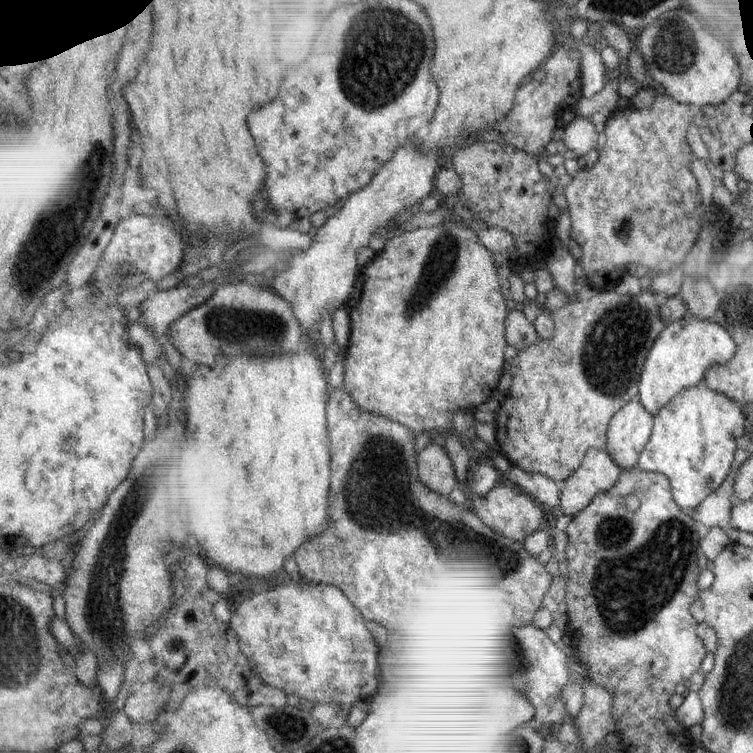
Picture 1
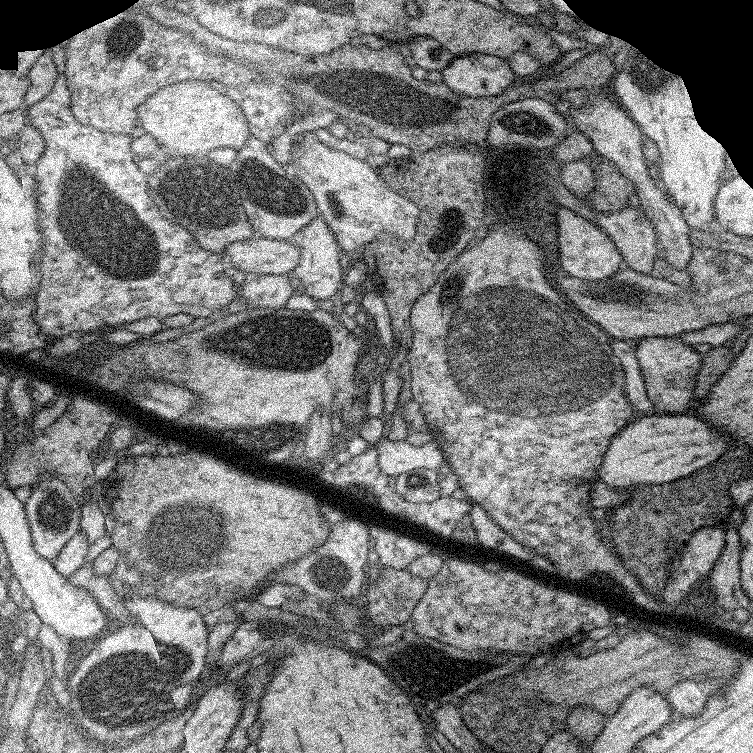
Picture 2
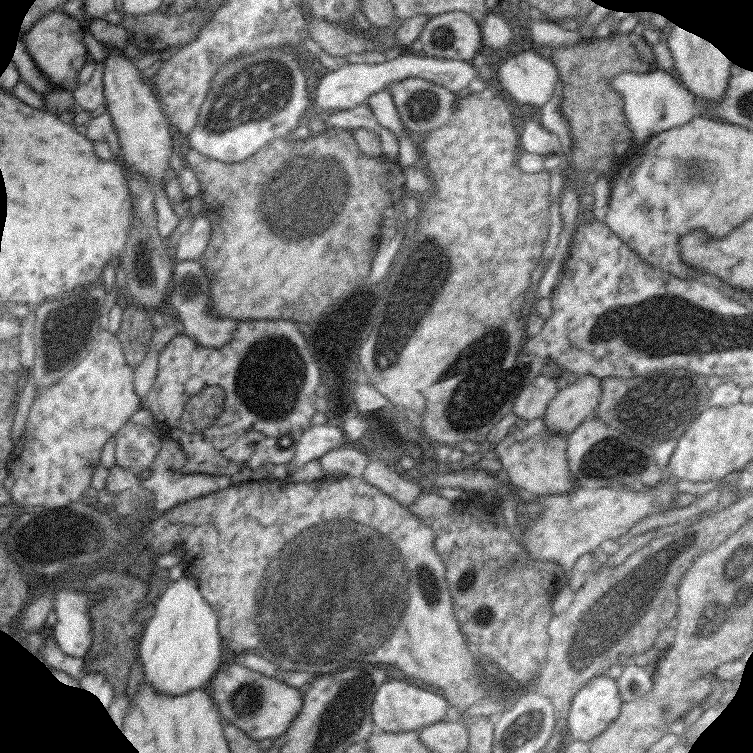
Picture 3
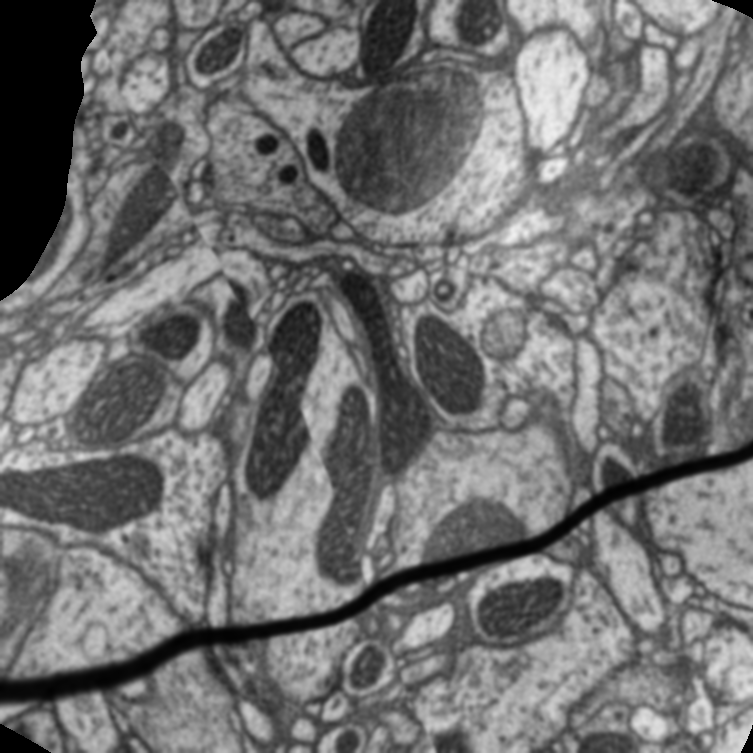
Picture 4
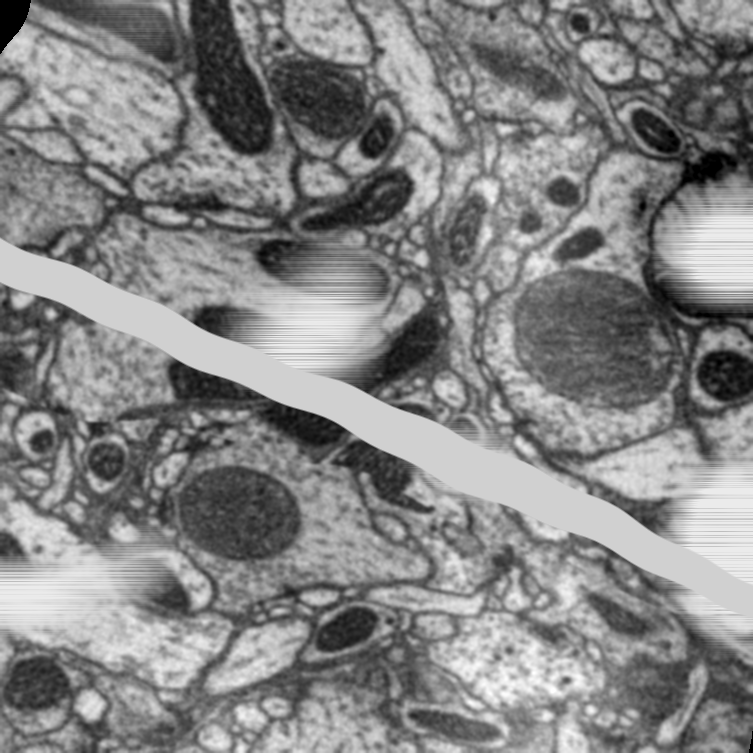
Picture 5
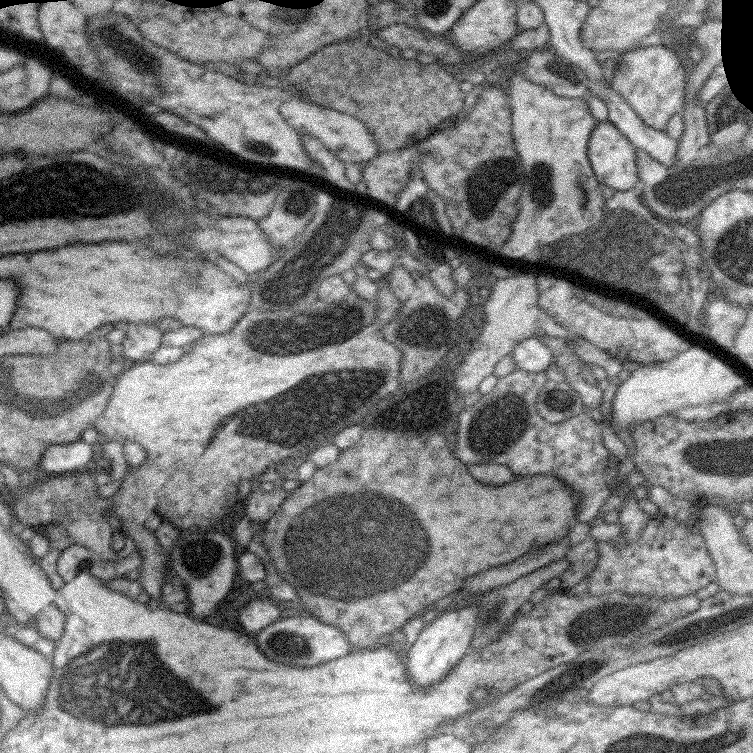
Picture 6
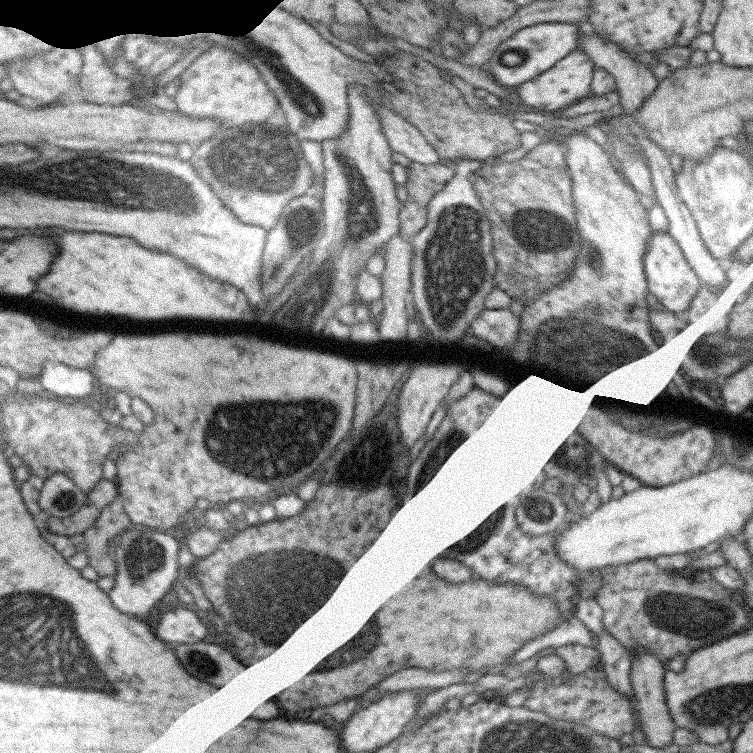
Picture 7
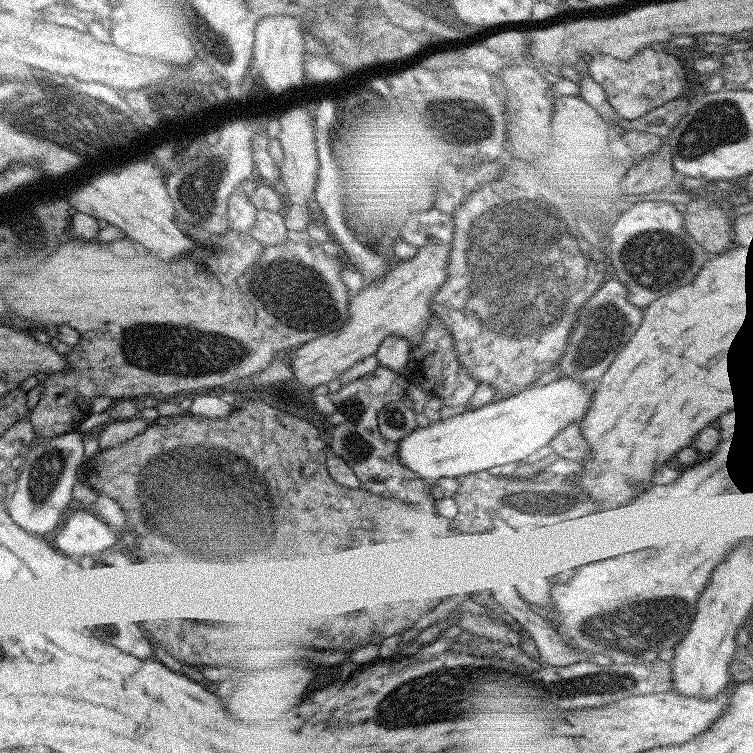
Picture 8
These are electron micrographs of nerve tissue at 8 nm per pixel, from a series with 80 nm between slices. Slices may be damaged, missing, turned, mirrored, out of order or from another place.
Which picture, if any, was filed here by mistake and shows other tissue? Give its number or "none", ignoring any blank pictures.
1

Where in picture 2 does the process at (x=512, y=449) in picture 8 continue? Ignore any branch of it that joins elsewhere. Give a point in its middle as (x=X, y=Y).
(x=658, y=449)

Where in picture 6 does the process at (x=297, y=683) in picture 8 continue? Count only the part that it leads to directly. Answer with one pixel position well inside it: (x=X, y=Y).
(x=438, y=647)

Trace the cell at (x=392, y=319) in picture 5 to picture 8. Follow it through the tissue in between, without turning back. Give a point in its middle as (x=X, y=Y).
(x=296, y=134)

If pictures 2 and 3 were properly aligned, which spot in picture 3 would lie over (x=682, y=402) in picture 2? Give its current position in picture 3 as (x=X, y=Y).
(x=216, y=695)

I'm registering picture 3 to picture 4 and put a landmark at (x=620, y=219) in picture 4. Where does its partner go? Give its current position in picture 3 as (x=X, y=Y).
(x=121, y=498)

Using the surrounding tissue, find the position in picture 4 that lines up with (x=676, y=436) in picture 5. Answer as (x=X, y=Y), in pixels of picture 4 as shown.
(x=524, y=78)

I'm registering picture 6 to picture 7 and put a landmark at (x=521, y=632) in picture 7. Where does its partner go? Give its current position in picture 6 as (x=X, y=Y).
(x=579, y=511)

